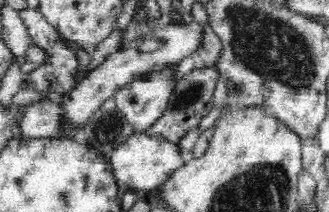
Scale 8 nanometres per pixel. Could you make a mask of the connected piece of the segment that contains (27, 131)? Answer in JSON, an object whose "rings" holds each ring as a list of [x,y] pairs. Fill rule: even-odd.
{"rings":[[[50,100],[21,106],[18,133],[25,138],[55,138],[61,128],[61,109]]]}

